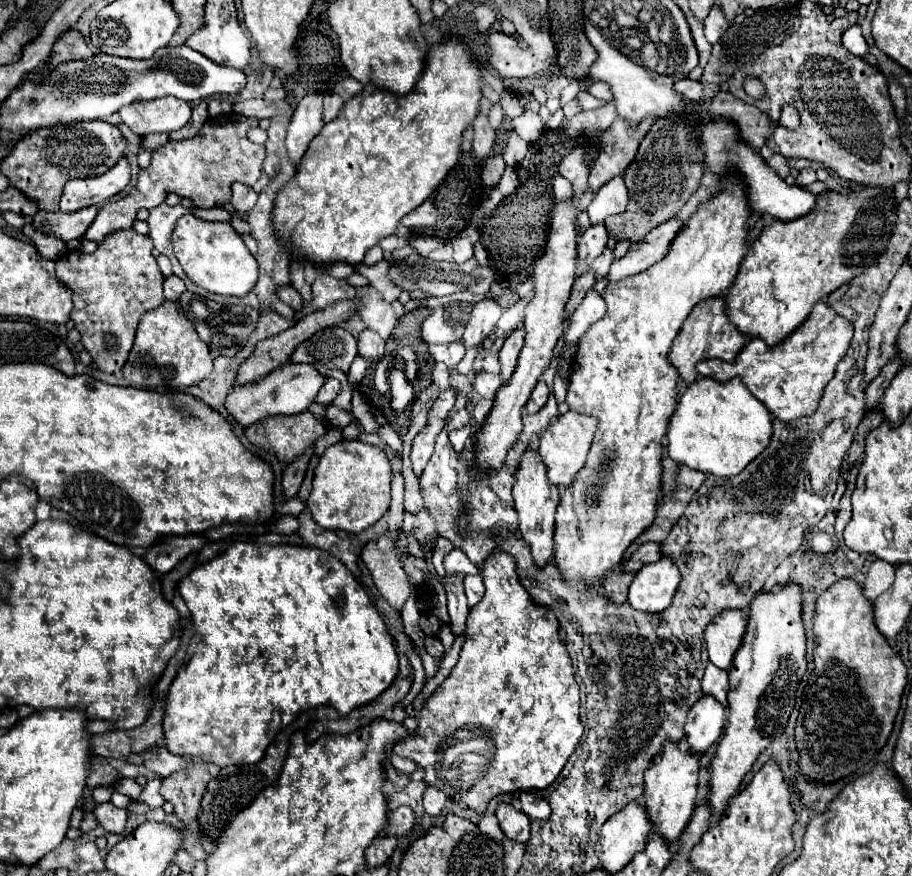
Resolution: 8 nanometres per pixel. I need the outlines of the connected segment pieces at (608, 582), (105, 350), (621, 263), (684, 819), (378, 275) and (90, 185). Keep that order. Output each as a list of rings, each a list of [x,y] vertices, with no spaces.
[[[617,567],[615,571],[611,571],[605,581],[603,581],[603,589],[605,589],[605,597],[611,601],[611,603],[625,603],[627,601],[627,589],[633,581],[635,573],[625,573],[621,571],[621,567]]]
[[[127,229],[107,235],[93,255],[67,251],[57,259],[57,277],[75,293],[71,319],[81,333],[81,343],[93,357],[95,365],[105,373],[121,371],[141,317],[165,301],[161,289],[163,275],[151,251],[151,237],[143,237],[133,229]]]
[[[671,219],[671,221],[657,225],[653,231],[649,231],[645,235],[645,239],[633,243],[625,257],[613,261],[605,279],[609,283],[611,281],[615,283],[615,281],[627,279],[631,275],[637,275],[637,273],[649,269],[653,263],[657,263],[667,253],[669,243],[673,241],[673,237],[677,235],[677,231],[681,227],[683,227],[683,223],[677,221],[677,219]]]
[[[665,741],[663,749],[653,757],[653,763],[645,771],[645,791],[643,803],[649,811],[653,831],[663,835],[669,843],[675,841],[681,831],[687,827],[697,797],[697,773],[699,773],[699,755],[689,751],[677,741]]]
[[[379,261],[375,265],[365,265],[365,263],[359,263],[359,265],[353,265],[355,271],[363,277],[369,279],[369,283],[383,295],[383,299],[387,303],[393,303],[399,299],[399,293],[397,287],[387,279],[387,269],[389,269],[389,263],[387,261]]]
[[[127,157],[119,159],[113,169],[99,177],[71,179],[61,195],[61,211],[79,211],[89,205],[101,205],[129,185],[129,163]]]

